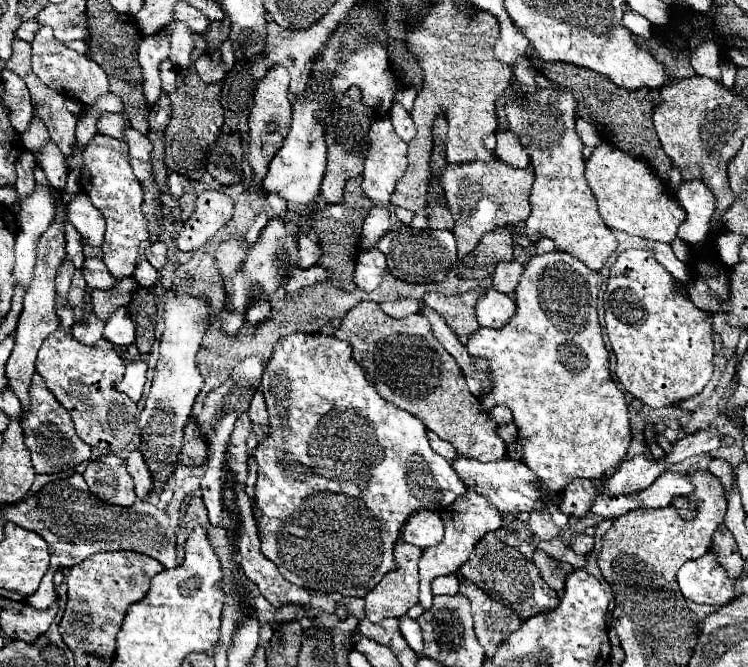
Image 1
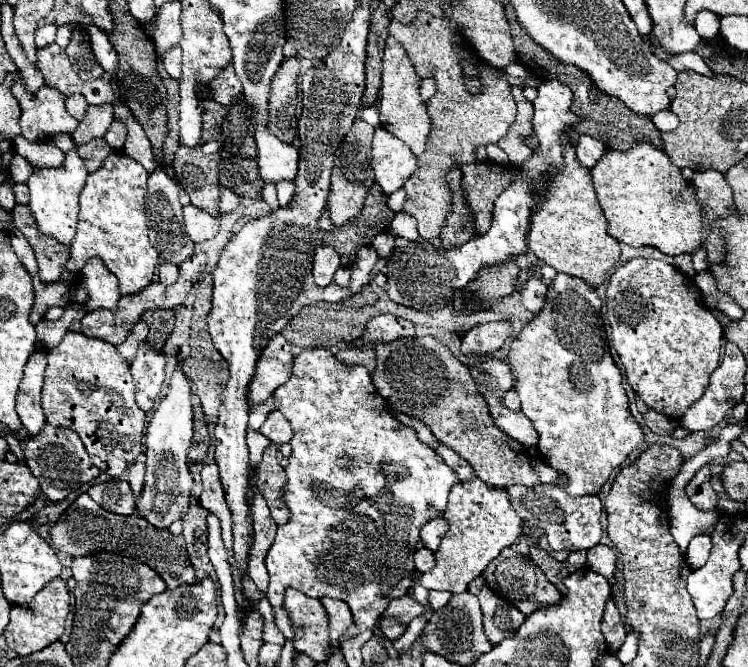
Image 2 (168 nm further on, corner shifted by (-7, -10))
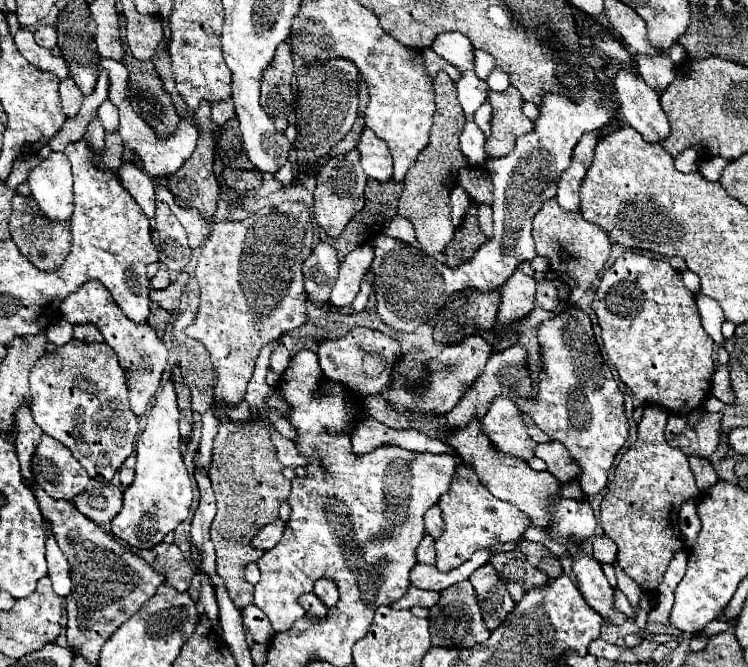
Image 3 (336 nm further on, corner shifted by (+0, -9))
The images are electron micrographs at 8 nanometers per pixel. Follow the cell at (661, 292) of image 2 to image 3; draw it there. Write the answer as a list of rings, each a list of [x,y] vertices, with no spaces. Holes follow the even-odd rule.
[[[623,253],[601,277],[593,299],[605,351],[621,381],[641,403],[685,415],[699,409],[711,391],[713,339],[705,333],[695,295],[665,259]]]

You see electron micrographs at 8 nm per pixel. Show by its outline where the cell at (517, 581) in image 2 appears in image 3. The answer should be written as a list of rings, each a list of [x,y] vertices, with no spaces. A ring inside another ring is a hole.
[[[505,551],[505,553],[495,553],[489,563],[495,567],[499,573],[501,581],[507,585],[511,597],[515,603],[521,601],[525,593],[529,593],[535,587],[543,587],[549,579],[545,573],[539,569],[533,569],[525,555],[521,551]]]

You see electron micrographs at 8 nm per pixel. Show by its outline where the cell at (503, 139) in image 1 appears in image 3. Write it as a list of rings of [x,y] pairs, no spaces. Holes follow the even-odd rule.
[[[513,85],[503,93],[489,91],[487,101],[493,105],[493,119],[491,135],[485,141],[485,153],[487,157],[505,157],[515,149],[517,137],[533,129],[533,123],[523,115],[523,97]]]

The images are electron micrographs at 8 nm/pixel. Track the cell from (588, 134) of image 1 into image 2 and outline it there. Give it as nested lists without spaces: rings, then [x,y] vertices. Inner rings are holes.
[[[580,136],[576,142],[576,158],[586,168],[594,168],[594,164],[602,158],[604,150],[606,146],[592,136]]]

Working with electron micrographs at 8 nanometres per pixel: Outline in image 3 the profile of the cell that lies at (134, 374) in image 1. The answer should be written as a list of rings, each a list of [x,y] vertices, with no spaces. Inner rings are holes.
[[[95,279],[83,283],[75,293],[65,297],[59,309],[61,309],[61,315],[73,325],[91,321],[99,327],[99,331],[105,337],[105,343],[111,345],[111,349],[117,353],[119,363],[127,373],[131,411],[137,417],[141,417],[149,401],[153,399],[161,381],[161,373],[165,371],[165,365],[167,365],[167,347],[163,345],[163,341],[155,335],[155,331],[147,323],[133,323],[131,319],[127,319],[123,311],[115,305],[115,301],[111,301],[111,293],[107,293],[105,285]]]

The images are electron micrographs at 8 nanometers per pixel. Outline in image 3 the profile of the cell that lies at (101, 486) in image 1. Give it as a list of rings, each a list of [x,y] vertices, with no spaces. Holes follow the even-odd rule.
[[[105,483],[93,491],[79,493],[77,497],[73,497],[73,505],[99,525],[109,525],[113,521],[115,513],[119,513],[121,509],[121,501],[123,491],[113,483]]]

